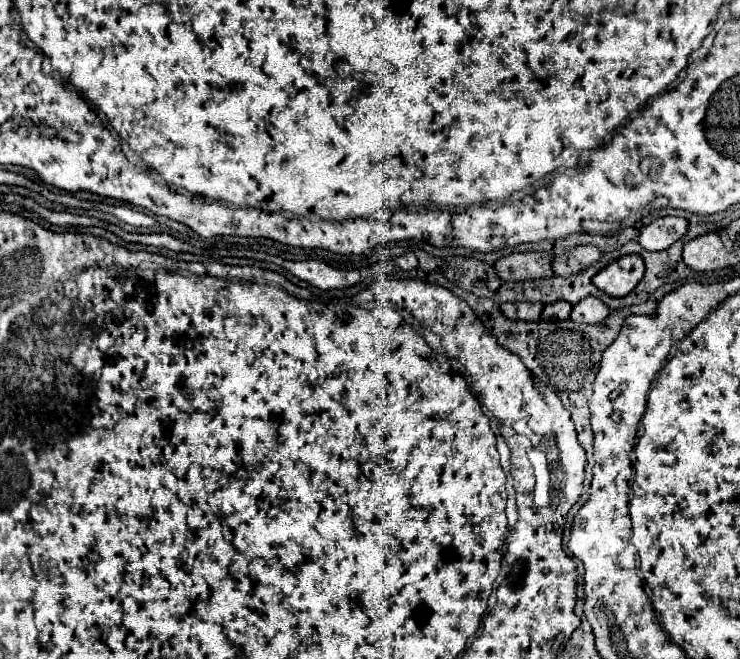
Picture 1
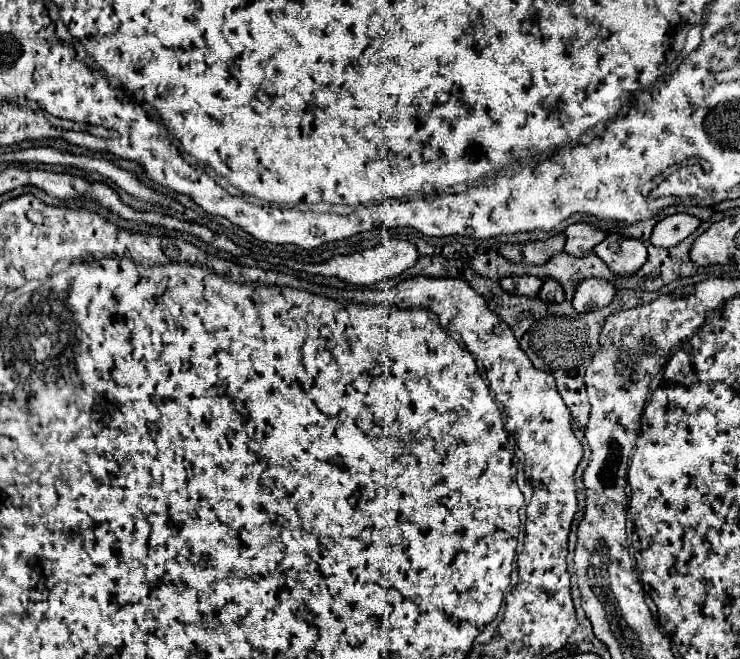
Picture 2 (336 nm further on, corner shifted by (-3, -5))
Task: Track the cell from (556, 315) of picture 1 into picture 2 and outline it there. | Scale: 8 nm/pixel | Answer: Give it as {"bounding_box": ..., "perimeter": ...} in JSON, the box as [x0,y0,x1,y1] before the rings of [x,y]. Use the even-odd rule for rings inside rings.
{"bounding_box":[539,280,565,304],"perimeter":[[[545,280],[541,292],[539,292],[539,300],[543,300],[545,304],[559,304],[565,300],[565,292],[561,288],[559,282],[555,280]]]}

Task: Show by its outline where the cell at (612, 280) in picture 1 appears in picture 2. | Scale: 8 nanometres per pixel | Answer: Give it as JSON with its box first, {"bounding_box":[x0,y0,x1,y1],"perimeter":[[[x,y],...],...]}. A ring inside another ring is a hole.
{"bounding_box":[595,234,647,276],"perimeter":[[[609,234],[601,244],[595,246],[595,254],[615,272],[617,276],[635,274],[647,262],[647,248],[643,242]]]}

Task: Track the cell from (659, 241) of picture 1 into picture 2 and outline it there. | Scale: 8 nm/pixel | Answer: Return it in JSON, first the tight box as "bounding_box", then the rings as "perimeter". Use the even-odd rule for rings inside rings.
{"bounding_box":[649,214,701,248],"perimeter":[[[673,214],[673,216],[667,216],[661,222],[657,222],[649,240],[651,240],[651,244],[655,244],[659,248],[673,248],[675,244],[679,244],[681,240],[691,236],[699,228],[699,224],[701,224],[701,220],[695,216]]]}

